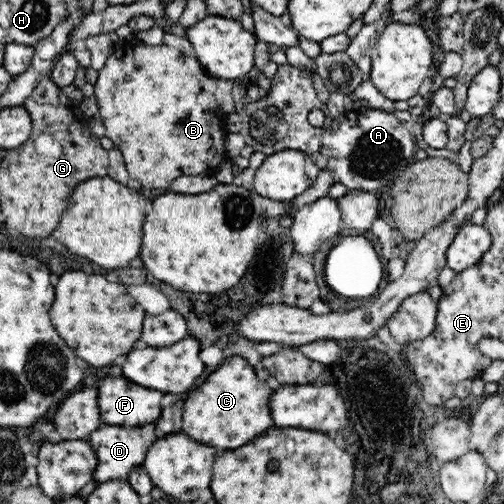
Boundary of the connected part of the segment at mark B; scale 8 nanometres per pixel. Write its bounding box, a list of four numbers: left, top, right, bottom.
[94,43,228,190]

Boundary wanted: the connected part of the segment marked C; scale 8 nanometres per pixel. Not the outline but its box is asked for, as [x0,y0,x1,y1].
[182,356,274,450]

